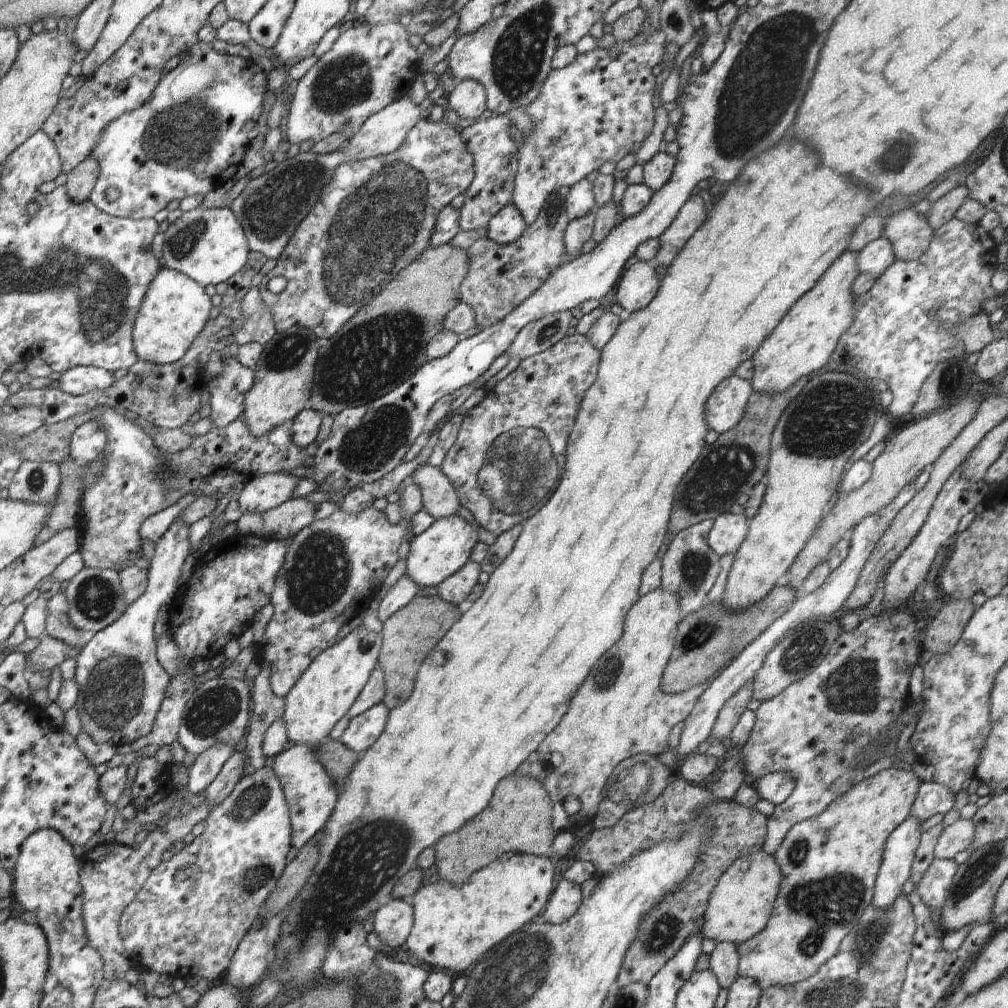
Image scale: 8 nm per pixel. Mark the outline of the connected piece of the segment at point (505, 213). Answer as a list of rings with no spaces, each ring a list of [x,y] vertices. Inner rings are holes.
[[[510,203],[489,220],[485,236],[498,246],[508,246],[524,234],[527,225],[520,211]]]

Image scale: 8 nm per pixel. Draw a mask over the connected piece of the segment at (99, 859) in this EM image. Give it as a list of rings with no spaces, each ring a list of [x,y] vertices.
[[[206,801],[192,808],[188,814],[169,819],[162,829],[150,831],[138,849],[133,849],[120,843],[100,843],[93,850],[86,851],[79,860],[80,886],[82,886],[82,922],[84,932],[94,950],[102,957],[104,964],[104,979],[125,980],[126,972],[132,968],[130,956],[123,946],[118,922],[126,906],[136,898],[138,891],[144,886],[151,870],[162,862],[162,853],[171,845],[183,840],[192,832],[198,822],[204,822],[209,815],[210,806]]]

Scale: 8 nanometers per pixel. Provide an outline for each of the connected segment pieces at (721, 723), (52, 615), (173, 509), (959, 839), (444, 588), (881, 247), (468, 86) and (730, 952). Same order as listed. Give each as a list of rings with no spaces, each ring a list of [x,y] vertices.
[[[751,682],[744,686],[742,690],[736,692],[720,709],[712,732],[710,732],[710,738],[712,738],[712,740],[724,740],[724,738],[730,736],[734,725],[738,722],[740,715],[746,710],[746,705],[752,699],[750,692]]]
[[[59,592],[46,601],[46,634],[50,635],[72,648],[78,648],[80,651],[81,635],[76,626],[72,626],[68,618],[68,600],[64,593]]]
[[[184,494],[178,502],[175,502],[173,505],[170,505],[170,508],[165,508],[152,516],[149,516],[139,527],[139,536],[140,539],[148,540],[148,542],[156,543],[157,540],[160,540],[160,537],[170,526],[172,522],[182,512],[185,508],[188,508],[197,497],[194,494]]]
[[[960,818],[941,832],[934,848],[934,856],[939,859],[954,859],[958,852],[968,849],[972,840],[974,840],[972,819]]]
[[[468,561],[458,572],[454,572],[452,576],[438,584],[437,594],[446,602],[460,606],[465,602],[472,588],[478,584],[481,571],[478,563]]]
[[[885,236],[869,242],[858,253],[858,272],[877,279],[896,259],[891,242]]]
[[[474,79],[459,81],[448,96],[448,106],[460,118],[478,121],[487,109],[487,96],[484,87]]]
[[[718,943],[709,957],[709,969],[716,976],[721,988],[730,988],[739,976],[739,956],[737,947],[732,943]]]

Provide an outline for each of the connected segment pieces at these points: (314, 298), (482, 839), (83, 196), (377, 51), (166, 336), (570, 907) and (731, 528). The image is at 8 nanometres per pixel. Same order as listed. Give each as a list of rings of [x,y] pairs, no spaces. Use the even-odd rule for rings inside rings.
[[[429,119],[419,120],[416,126],[411,128],[410,132],[406,135],[406,140],[404,140],[402,146],[393,153],[367,158],[366,160],[346,160],[346,162],[342,162],[336,169],[336,172],[334,172],[334,178],[322,188],[322,194],[318,196],[318,200],[312,206],[310,214],[300,222],[300,226],[294,231],[294,236],[290,238],[288,246],[286,246],[284,252],[277,258],[276,266],[268,274],[263,275],[258,286],[260,289],[260,298],[262,298],[264,306],[266,306],[266,310],[272,314],[275,330],[277,332],[284,332],[284,330],[288,330],[291,327],[304,327],[316,334],[318,339],[332,338],[362,306],[366,306],[374,296],[378,296],[380,291],[388,286],[388,282],[392,282],[406,266],[414,262],[429,247],[430,238],[434,234],[438,213],[446,205],[450,205],[450,202],[458,194],[465,193],[468,190],[468,187],[472,184],[472,180],[474,180],[474,175],[475,170],[472,154],[463,146],[461,134],[453,129],[453,126],[446,120],[440,122],[431,122]],[[274,276],[282,276],[282,278],[286,278],[288,281],[286,288],[279,294],[272,293],[266,287],[266,284]]]
[[[517,771],[502,778],[484,812],[480,812],[456,832],[442,836],[434,844],[439,878],[460,886],[476,870],[488,866],[492,860],[508,852],[549,857],[555,839],[552,811],[546,788],[542,788],[534,778],[522,776]]]
[[[86,157],[67,174],[66,196],[75,203],[88,201],[98,180],[98,174],[98,160]]]
[[[392,21],[382,25],[370,26],[363,22],[346,30],[334,42],[332,50],[323,54],[316,64],[298,81],[286,118],[286,138],[291,144],[318,142],[336,132],[352,138],[362,124],[385,106],[397,101],[410,92],[419,72],[421,55],[410,45],[410,34],[403,21]]]
[[[162,266],[150,282],[134,321],[133,344],[139,360],[157,365],[178,362],[206,326],[212,307],[203,286],[186,274]]]
[[[566,878],[558,882],[557,888],[552,892],[546,910],[544,920],[547,923],[559,925],[572,918],[582,904],[582,892],[580,886],[570,884]]]
[[[725,512],[713,520],[708,546],[718,556],[735,554],[748,534],[748,519],[742,514]]]

